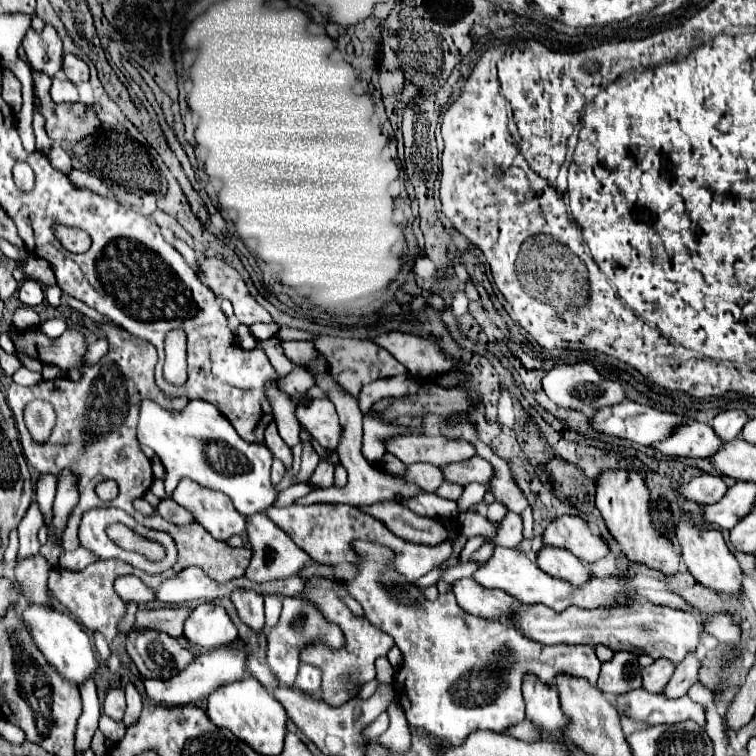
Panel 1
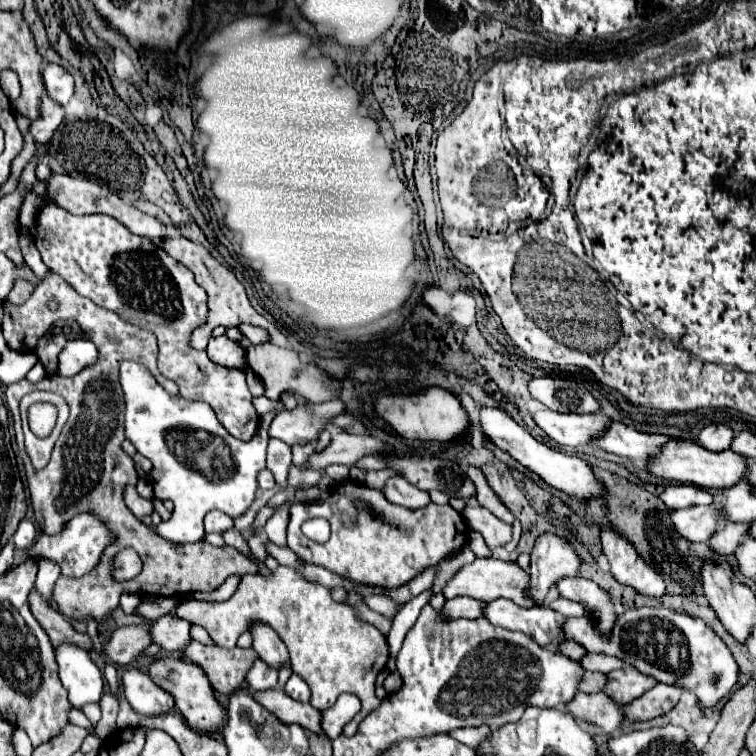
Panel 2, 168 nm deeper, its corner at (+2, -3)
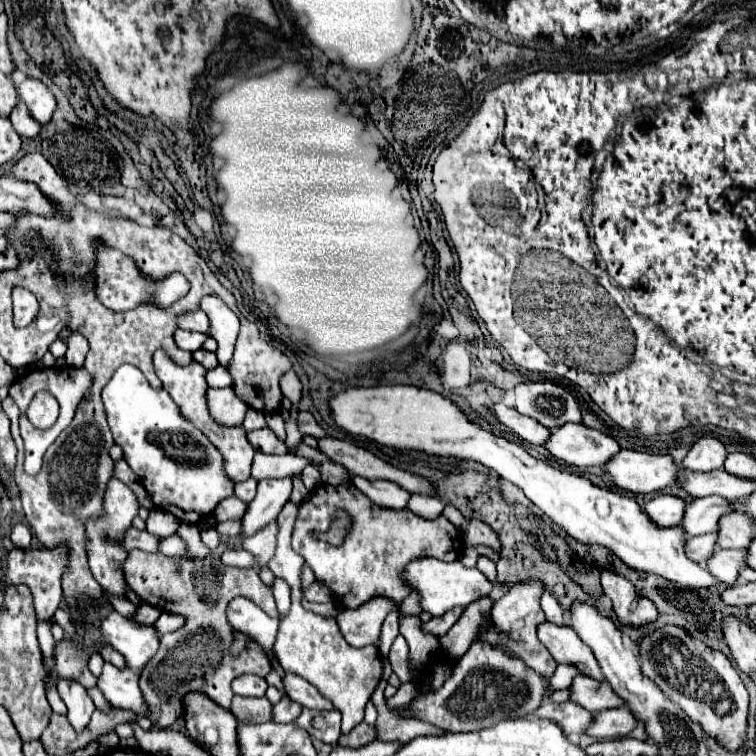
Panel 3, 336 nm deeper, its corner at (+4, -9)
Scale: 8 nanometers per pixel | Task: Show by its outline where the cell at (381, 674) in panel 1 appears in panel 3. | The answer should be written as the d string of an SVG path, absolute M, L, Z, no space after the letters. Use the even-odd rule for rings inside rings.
M412 682L402 684L400 690L396 694L388 699L385 699L386 704L390 708L399 707L408 704L413 700L413 696L417 694L417 686Z

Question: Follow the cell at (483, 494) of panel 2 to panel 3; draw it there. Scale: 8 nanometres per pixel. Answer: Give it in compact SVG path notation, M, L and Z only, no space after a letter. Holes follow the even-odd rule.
M469 520L471 524L467 526L465 530L465 536L463 536L463 546L477 546L477 544L485 544L485 546L491 546L493 550L501 548L501 542L499 542L499 534L485 522L481 520Z

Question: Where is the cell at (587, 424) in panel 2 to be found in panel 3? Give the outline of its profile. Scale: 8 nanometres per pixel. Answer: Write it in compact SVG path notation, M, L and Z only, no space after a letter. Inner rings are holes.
M495 404L493 412L497 414L497 420L509 426L511 432L515 432L521 440L529 444L547 444L553 430L545 428L543 424L535 422L533 418L527 418L525 414L519 414L515 408L509 408L505 404Z

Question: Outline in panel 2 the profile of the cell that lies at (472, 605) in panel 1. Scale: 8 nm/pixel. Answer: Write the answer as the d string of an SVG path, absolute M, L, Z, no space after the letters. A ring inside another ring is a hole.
M493 600L485 606L485 618L501 628L519 630L531 636L537 644L547 646L551 642L565 642L563 616L547 606L515 606L511 600Z

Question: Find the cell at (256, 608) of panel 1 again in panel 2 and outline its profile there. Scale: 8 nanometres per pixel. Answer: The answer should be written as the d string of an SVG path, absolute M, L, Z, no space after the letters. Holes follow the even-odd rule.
M253 624L251 634L253 634L253 648L263 662L267 662L271 668L277 668L277 670L281 666L291 664L289 652L283 640L267 624Z

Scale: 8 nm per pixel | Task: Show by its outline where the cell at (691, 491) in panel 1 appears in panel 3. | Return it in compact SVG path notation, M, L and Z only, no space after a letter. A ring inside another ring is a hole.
M659 494L651 502L643 506L643 510L659 524L659 526L673 526L683 520L687 502L673 494Z

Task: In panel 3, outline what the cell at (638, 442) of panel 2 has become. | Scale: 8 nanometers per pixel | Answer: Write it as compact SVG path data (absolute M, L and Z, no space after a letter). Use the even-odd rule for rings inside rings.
M565 424L553 432L545 448L571 466L605 466L621 446L609 434L585 424Z

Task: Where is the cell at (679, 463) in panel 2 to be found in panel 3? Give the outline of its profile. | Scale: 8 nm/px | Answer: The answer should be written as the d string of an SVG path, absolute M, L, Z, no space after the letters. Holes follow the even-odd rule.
M621 450L605 464L605 472L613 478L615 486L647 494L663 490L671 484L679 484L683 466L675 464L671 456Z

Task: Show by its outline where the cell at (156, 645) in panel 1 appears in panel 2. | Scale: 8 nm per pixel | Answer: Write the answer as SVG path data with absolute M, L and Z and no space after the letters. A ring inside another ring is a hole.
M167 658L167 660L163 660L163 668L149 668L149 676L159 688L163 688L171 696L175 696L177 710L183 714L187 724L191 728L195 728L197 732L217 734L217 732L221 732L223 724L227 724L227 710L215 698L215 692L207 680L205 672L199 666L185 662L181 658Z

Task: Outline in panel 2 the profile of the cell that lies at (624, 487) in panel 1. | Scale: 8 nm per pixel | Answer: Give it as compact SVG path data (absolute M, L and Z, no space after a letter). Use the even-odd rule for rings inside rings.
M601 528L601 546L609 560L611 574L615 580L619 580L619 584L631 586L637 594L645 596L665 594L663 578L613 528Z

